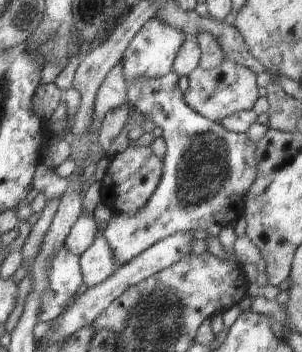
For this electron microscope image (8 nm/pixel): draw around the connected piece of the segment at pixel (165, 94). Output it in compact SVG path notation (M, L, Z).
M171 71L161 78L142 78L137 82L127 82L128 103L132 107L132 112L145 117L149 127L161 135L166 144L166 153L162 158L162 177L159 186L151 195L148 203L136 215L114 215L101 232L111 249L114 263L117 266L131 262L131 259L155 243L175 233L206 230L211 224L216 224L217 227L231 224L232 221L243 215L245 198L256 179L255 143L245 134L227 132L218 122L210 121L196 113L183 100L179 79L180 76Z

